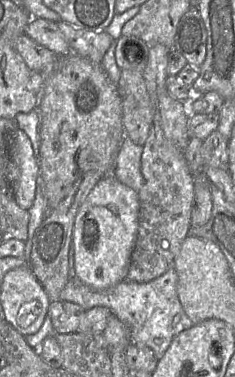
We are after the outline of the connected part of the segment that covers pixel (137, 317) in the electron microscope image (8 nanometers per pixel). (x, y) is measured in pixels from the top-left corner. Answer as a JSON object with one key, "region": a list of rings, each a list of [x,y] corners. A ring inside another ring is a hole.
{"region":[[[170,268],[160,277],[147,282],[136,283],[124,280],[114,287],[96,290],[77,279],[70,279],[61,291],[59,300],[71,302],[90,310],[94,307],[107,307],[128,329],[131,342],[137,346],[149,347],[156,358],[160,360],[172,340],[180,332],[195,325],[186,315],[177,294],[178,275],[174,268]]]}

